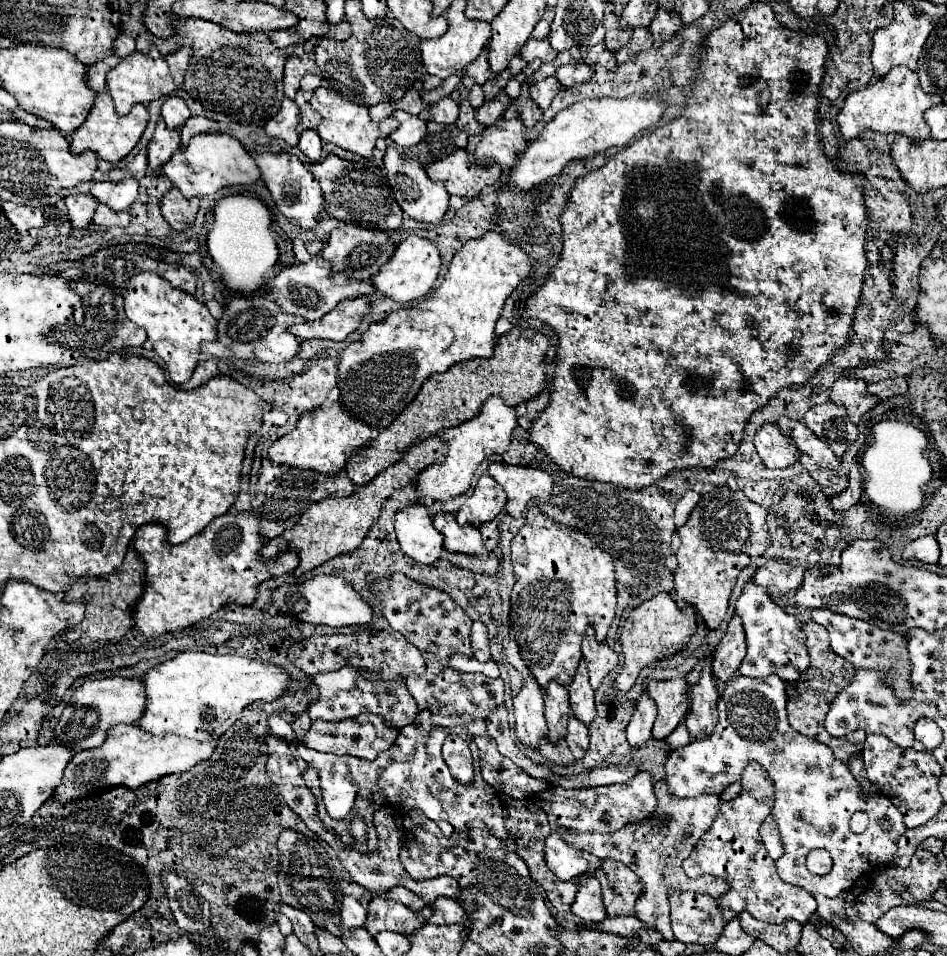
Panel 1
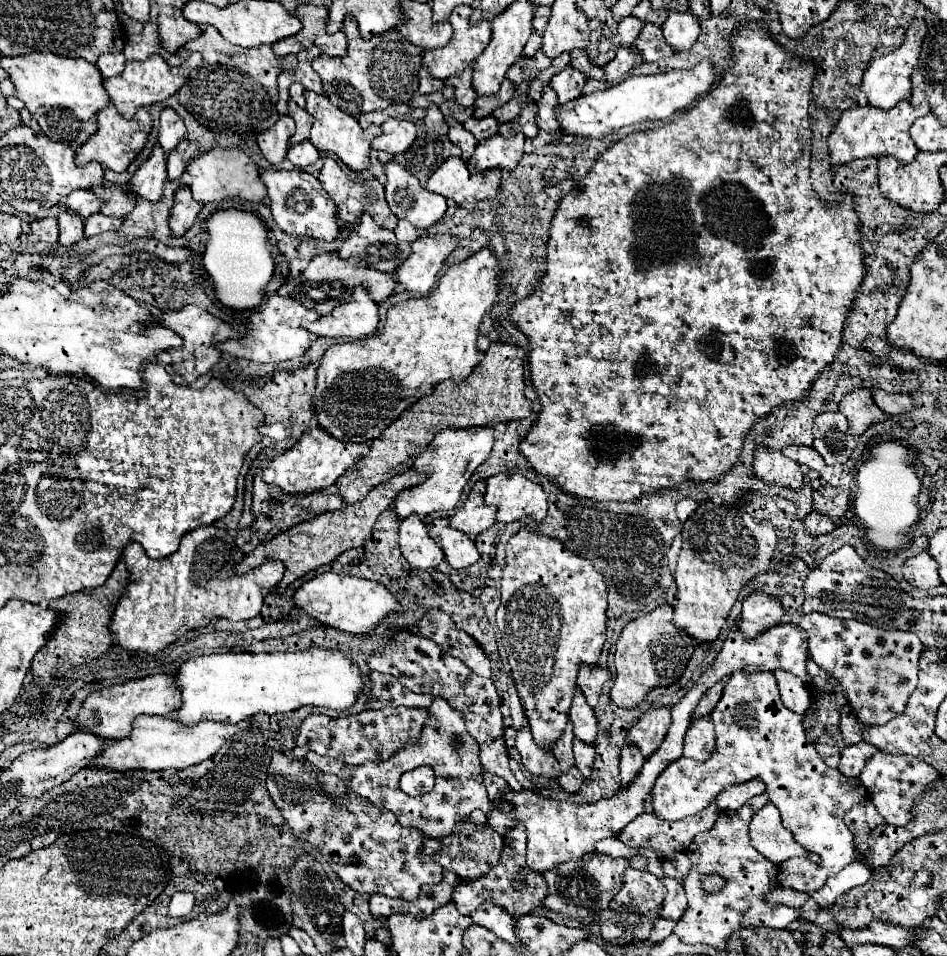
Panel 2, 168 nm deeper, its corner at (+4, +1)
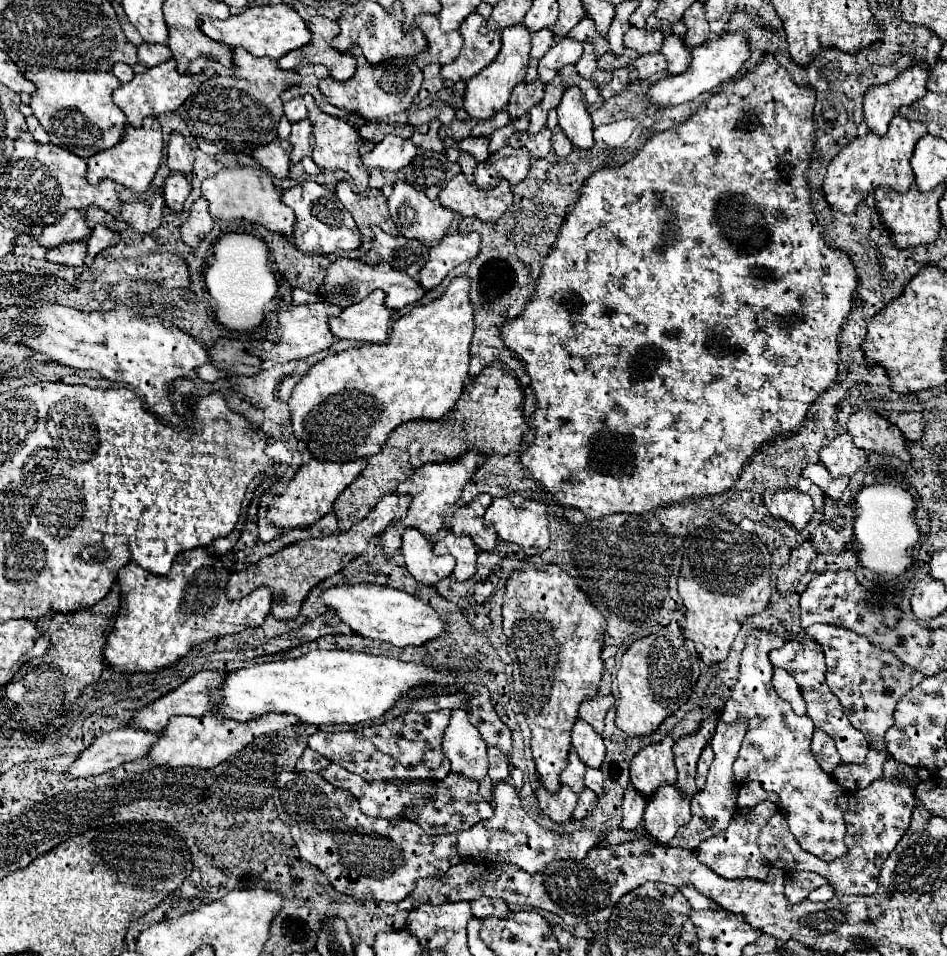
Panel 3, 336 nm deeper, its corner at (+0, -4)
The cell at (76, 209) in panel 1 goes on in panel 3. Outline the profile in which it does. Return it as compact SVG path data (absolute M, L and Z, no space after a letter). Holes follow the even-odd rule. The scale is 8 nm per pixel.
M69 241L69 243L61 243L59 247L51 249L47 253L47 259L53 263L77 267L77 265L83 265L85 255L87 255L87 243L85 241Z

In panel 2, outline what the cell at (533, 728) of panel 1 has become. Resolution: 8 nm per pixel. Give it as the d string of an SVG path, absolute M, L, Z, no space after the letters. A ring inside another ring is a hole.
M529 728L517 730L515 746L517 746L519 754L521 754L523 766L525 766L531 774L535 774L535 776L547 776L547 778L553 778L553 780L557 780L557 778L561 776L559 762L555 760L555 756L553 756L551 752L545 752L545 750L541 750L541 748L535 744Z

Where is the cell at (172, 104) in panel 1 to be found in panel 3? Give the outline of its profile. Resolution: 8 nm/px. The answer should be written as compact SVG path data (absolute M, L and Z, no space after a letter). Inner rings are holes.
M177 131L171 133L167 145L167 165L171 171L179 171L183 175L189 175L193 169L193 149L185 141L185 137Z

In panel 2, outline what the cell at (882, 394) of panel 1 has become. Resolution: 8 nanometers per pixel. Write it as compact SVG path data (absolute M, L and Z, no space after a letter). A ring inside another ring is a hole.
M875 390L873 400L875 400L877 408L881 408L889 416L905 414L905 412L913 410L913 400L907 394L887 394L883 390Z

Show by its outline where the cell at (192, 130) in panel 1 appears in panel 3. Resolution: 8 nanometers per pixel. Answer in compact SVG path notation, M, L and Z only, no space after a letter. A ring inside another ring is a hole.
M171 173L163 187L163 197L165 197L165 203L169 205L169 209L179 213L183 209L183 201L189 197L189 191L191 191L189 175Z

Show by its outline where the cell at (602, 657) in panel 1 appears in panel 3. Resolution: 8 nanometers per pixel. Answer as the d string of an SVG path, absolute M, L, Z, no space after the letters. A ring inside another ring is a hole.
M595 695L591 699L585 699L579 707L579 717L585 719L591 727L595 727L595 731L603 733L603 719L607 709L613 705L613 695Z

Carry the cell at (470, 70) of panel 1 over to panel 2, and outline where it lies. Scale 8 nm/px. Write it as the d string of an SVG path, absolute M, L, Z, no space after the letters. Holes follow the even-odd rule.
M467 66L461 76L453 76L449 80L445 80L447 86L455 88L455 102L463 108L473 106L473 102L477 100L477 94L471 86L471 74L473 74L473 66Z

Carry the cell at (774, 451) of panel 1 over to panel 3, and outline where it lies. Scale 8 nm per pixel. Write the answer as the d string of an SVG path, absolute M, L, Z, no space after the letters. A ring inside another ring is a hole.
M767 489L767 491L763 491L763 503L771 511L773 517L789 521L797 531L801 531L809 523L809 519L813 517L813 511L815 511L809 493L801 493L799 489Z

